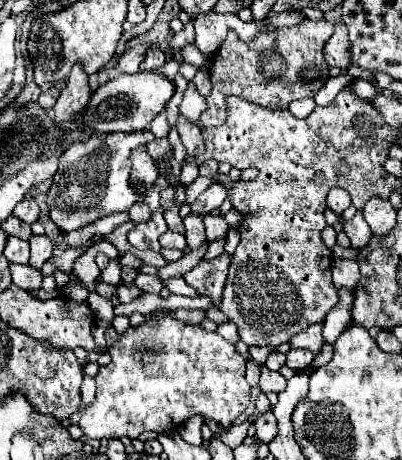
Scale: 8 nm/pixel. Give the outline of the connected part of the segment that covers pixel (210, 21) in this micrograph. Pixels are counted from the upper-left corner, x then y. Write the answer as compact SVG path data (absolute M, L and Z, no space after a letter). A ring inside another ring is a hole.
M209 11L207 15L199 15L195 21L195 31L197 31L197 39L195 45L199 47L199 51L203 55L213 55L219 45L225 41L227 29L235 29L239 39L249 41L253 39L261 29L255 23L243 23L237 15L221 15L215 11Z

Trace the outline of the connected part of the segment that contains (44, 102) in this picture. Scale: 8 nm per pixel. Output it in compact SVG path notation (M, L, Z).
M51 86L48 90L42 92L38 98L38 104L49 111L53 108L57 98L59 96L59 91Z

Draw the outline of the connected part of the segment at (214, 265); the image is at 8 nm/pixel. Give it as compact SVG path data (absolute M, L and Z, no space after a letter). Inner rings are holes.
M227 253L215 257L213 261L201 261L197 267L193 267L189 273L183 275L187 285L191 285L199 295L211 297L213 305L217 307L221 301L221 291L227 279L227 269L231 257Z

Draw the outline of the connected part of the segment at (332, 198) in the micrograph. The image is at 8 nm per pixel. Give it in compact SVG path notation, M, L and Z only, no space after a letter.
M335 187L335 189L329 191L329 195L327 195L327 207L331 211L335 211L337 215L341 215L349 205L351 205L351 195L345 189Z

